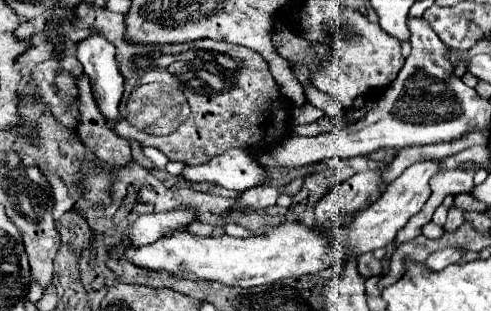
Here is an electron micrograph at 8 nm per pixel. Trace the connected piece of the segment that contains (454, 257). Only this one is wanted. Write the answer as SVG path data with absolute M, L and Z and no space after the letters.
M461 246L445 248L445 250L441 250L441 252L431 254L431 256L425 260L425 264L427 264L431 270L441 270L441 268L445 268L445 266L449 266L449 264L461 262L465 254L467 254L467 250L461 248Z

